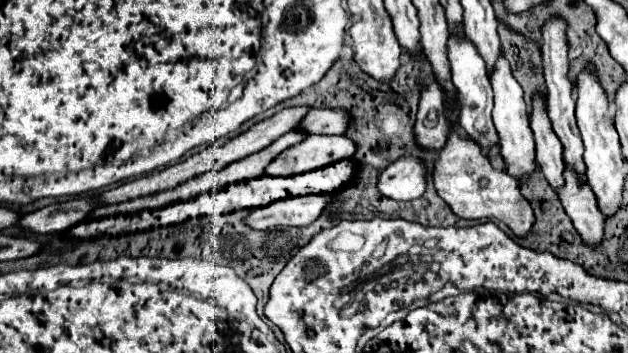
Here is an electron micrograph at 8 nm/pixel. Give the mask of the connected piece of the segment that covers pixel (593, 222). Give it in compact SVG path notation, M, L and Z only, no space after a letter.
M564 171L564 175L566 183L558 189L558 197L582 239L596 245L602 241L604 215L598 211L598 203L594 203L594 191L590 191L586 181L578 183L578 179L574 179L574 171Z

